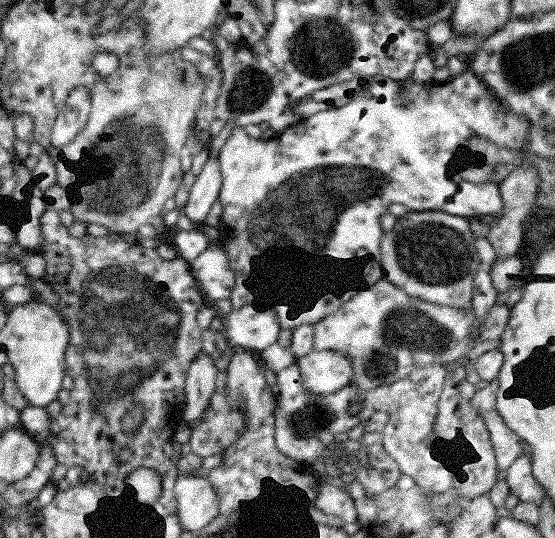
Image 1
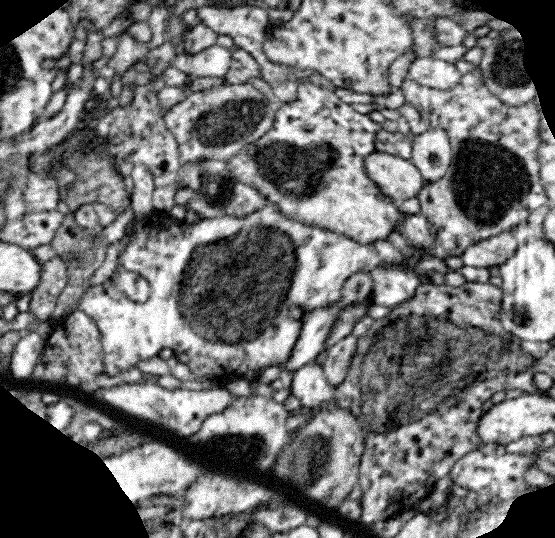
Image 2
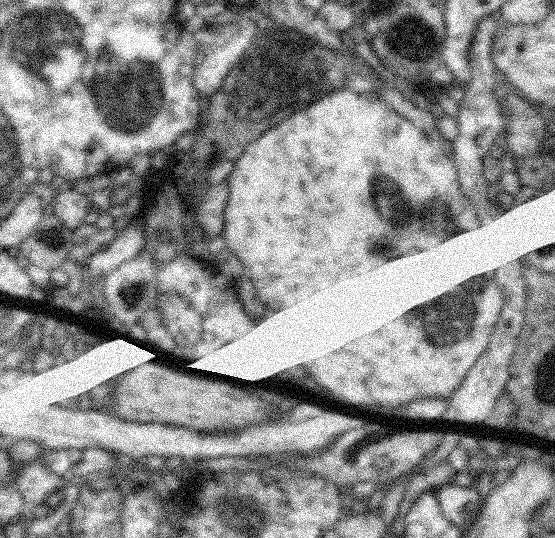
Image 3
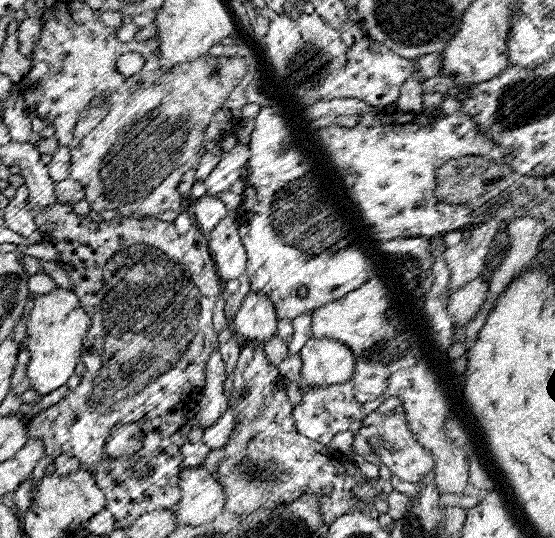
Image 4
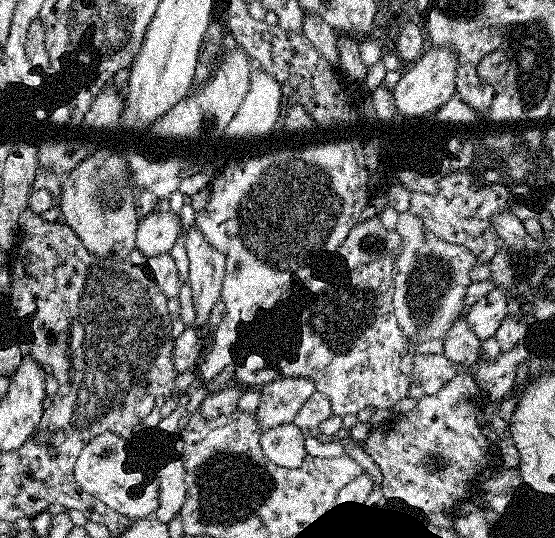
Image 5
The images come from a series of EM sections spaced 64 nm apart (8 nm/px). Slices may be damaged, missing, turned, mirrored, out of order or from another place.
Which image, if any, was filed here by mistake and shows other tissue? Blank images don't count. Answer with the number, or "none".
3

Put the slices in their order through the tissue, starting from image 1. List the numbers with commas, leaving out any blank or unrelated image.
1, 4, 2, 5

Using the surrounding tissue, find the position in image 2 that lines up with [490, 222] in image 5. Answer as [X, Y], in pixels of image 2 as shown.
[137, 118]

